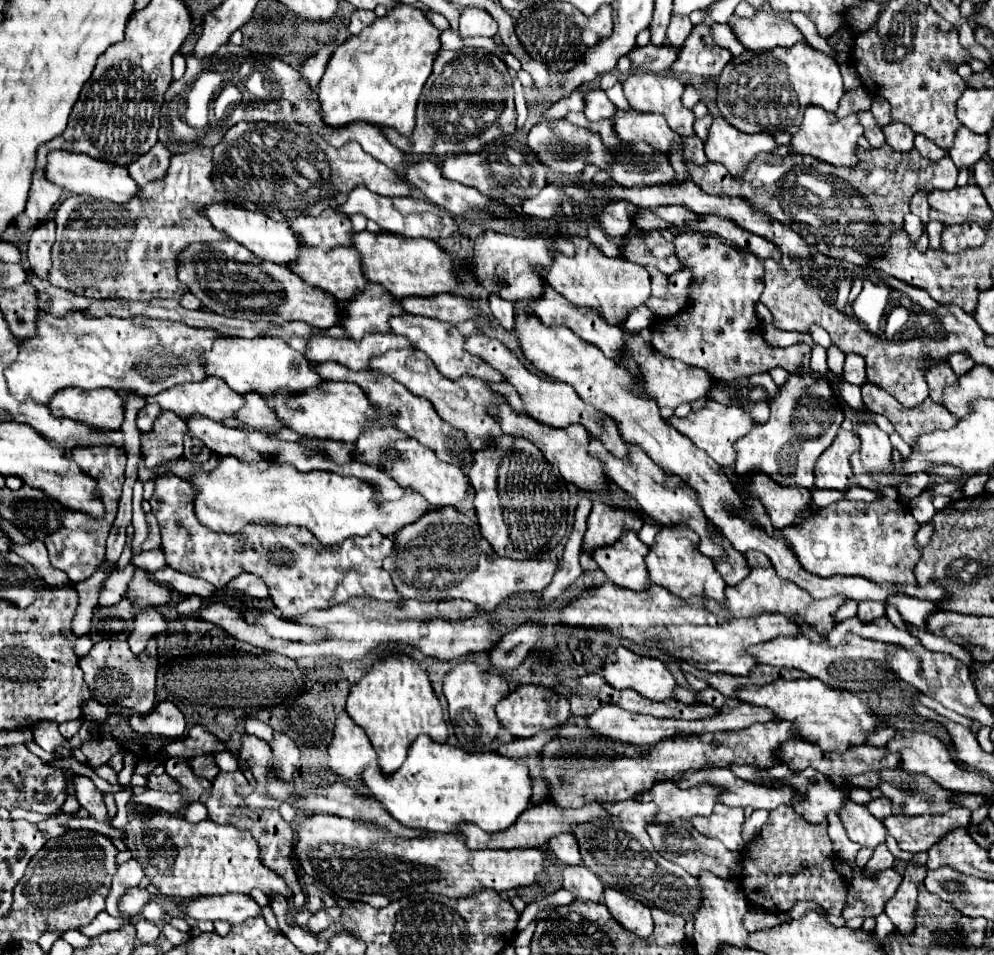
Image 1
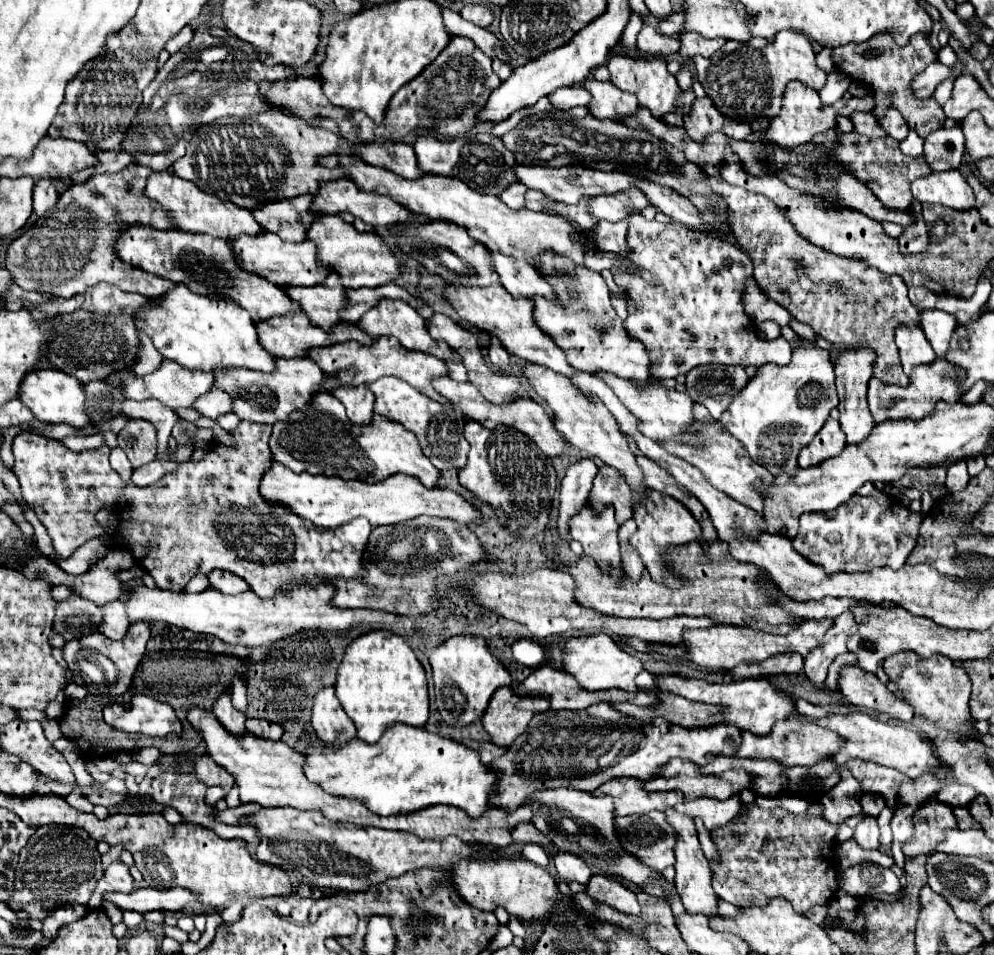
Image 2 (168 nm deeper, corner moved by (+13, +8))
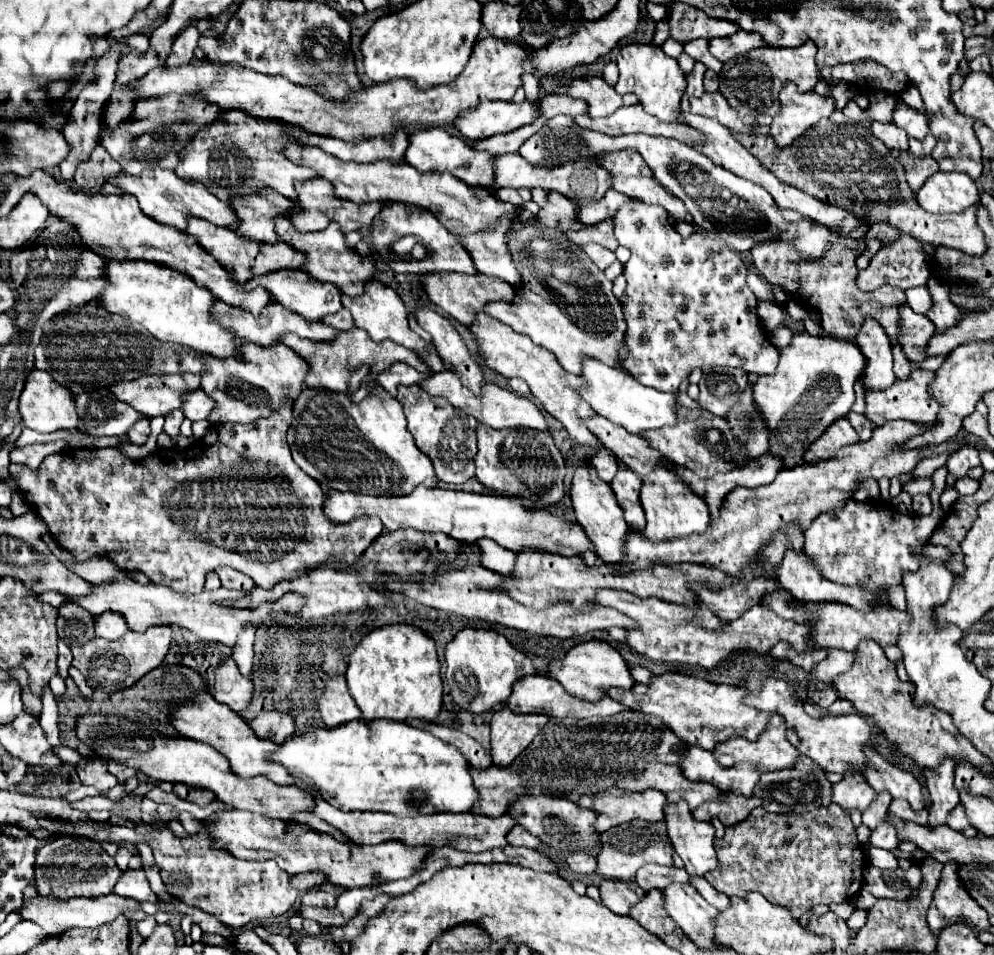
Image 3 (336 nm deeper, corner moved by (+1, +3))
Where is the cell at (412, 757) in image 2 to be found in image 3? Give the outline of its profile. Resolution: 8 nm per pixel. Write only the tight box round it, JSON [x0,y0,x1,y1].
[271,720,479,816]

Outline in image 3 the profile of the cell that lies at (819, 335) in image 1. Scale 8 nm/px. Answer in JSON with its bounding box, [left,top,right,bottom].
[747,272,777,302]

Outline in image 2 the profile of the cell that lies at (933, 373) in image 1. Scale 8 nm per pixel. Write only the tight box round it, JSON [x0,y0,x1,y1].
[895,325,935,375]

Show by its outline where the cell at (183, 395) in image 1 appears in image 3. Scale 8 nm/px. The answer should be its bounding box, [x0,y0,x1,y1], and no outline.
[111,374,201,418]

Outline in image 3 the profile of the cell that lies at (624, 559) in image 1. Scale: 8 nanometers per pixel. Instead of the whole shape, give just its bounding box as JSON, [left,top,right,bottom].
[571,466,627,564]

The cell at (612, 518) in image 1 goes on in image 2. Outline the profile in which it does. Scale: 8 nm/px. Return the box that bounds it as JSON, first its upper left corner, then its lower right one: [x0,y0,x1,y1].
[589,465,633,525]

